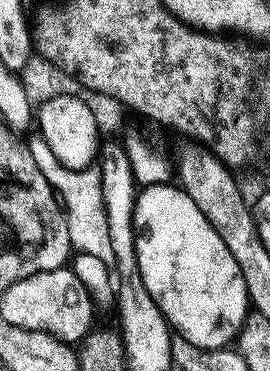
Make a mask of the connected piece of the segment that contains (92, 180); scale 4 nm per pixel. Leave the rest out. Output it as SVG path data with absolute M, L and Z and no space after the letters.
M38 135L26 138L25 147L33 155L33 163L41 171L41 175L50 183L61 202L69 223L69 239L72 250L76 254L84 253L101 259L108 267L114 266L116 242L111 240L111 231L107 222L107 207L103 202L103 188L98 168L67 169L59 162L57 155L53 155L53 147L45 143L45 139Z

